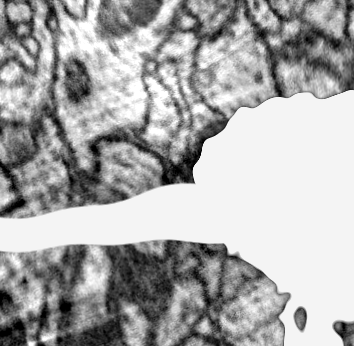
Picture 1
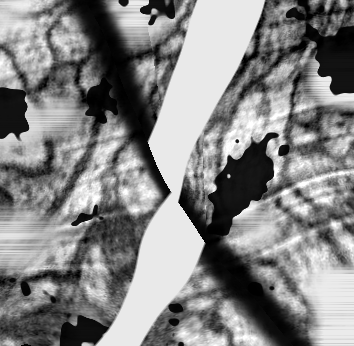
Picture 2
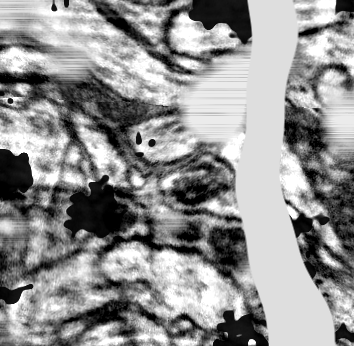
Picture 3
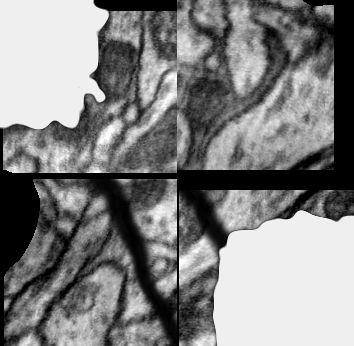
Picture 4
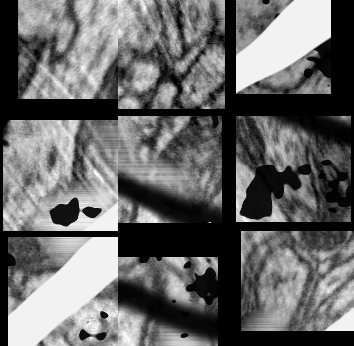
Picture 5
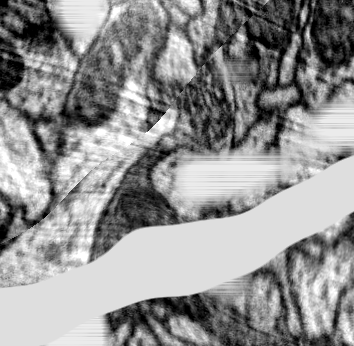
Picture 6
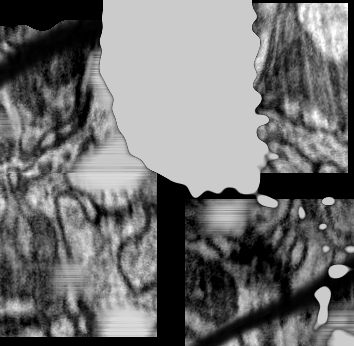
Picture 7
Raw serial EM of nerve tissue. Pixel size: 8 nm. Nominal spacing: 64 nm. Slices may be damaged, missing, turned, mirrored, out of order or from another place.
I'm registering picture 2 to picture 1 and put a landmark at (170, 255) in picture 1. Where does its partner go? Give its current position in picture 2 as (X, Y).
(142, 210)

